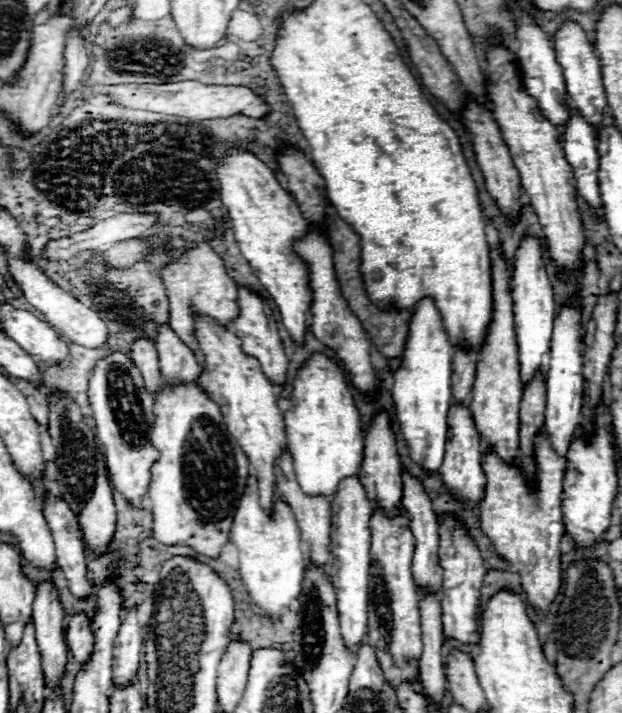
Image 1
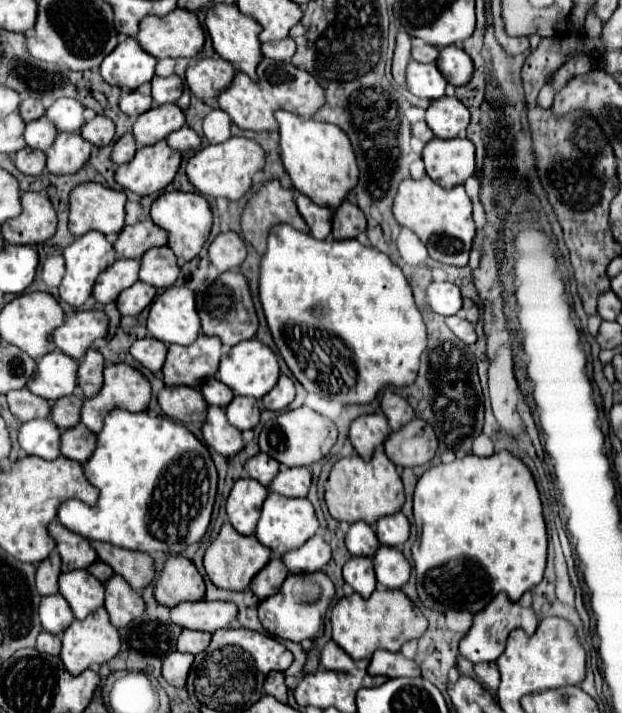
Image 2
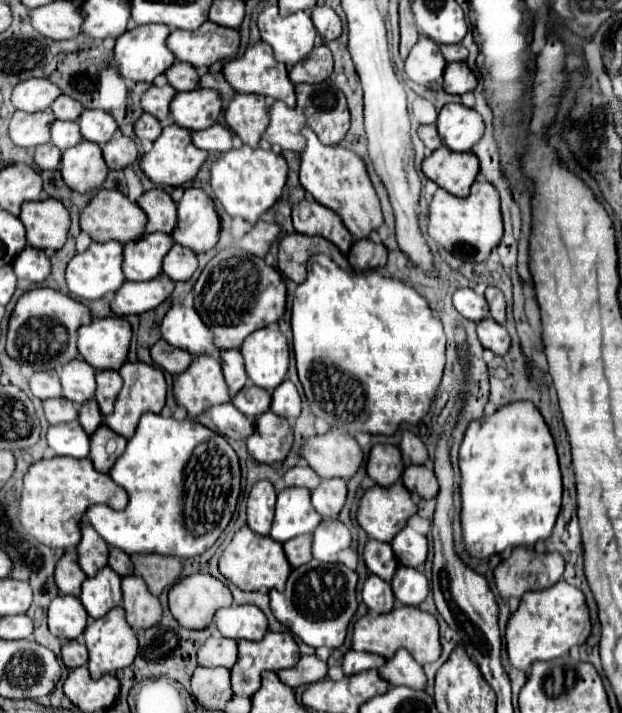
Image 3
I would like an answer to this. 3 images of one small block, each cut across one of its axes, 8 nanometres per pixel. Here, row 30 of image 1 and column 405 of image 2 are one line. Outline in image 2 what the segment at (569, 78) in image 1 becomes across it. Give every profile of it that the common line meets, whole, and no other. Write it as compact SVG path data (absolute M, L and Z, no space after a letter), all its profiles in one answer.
M380 546L372 564L378 584L384 588L402 588L410 578L410 564L398 548Z

